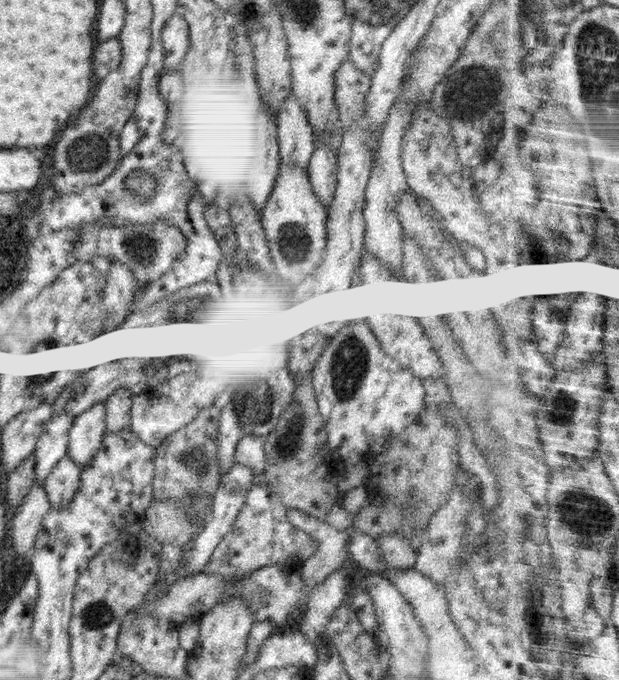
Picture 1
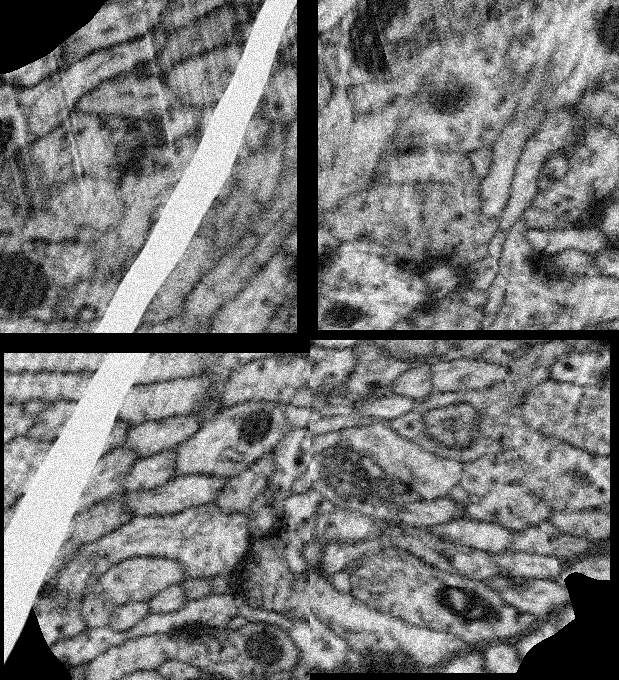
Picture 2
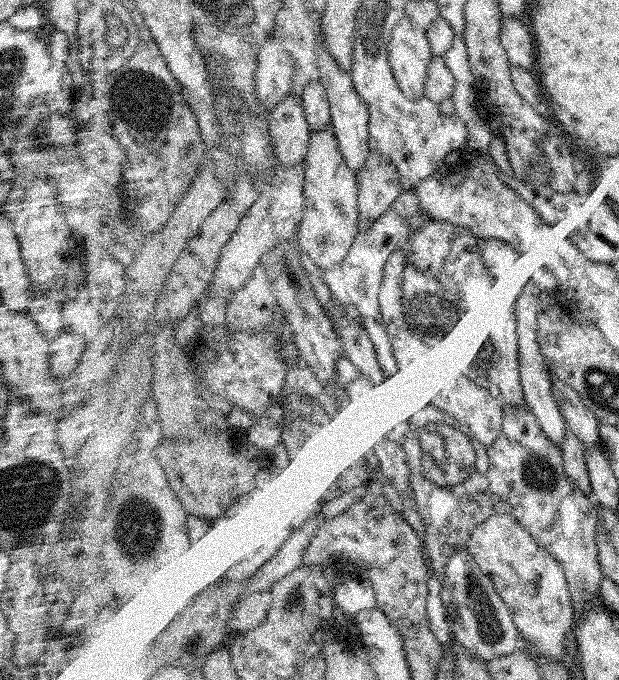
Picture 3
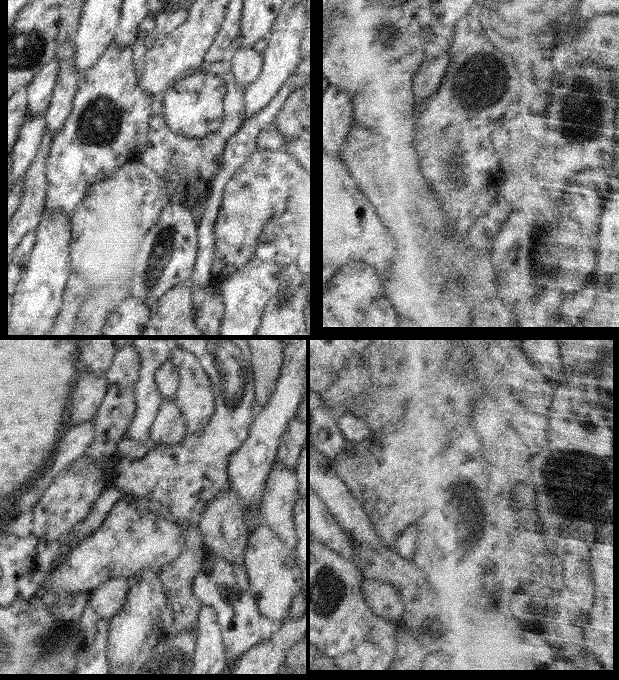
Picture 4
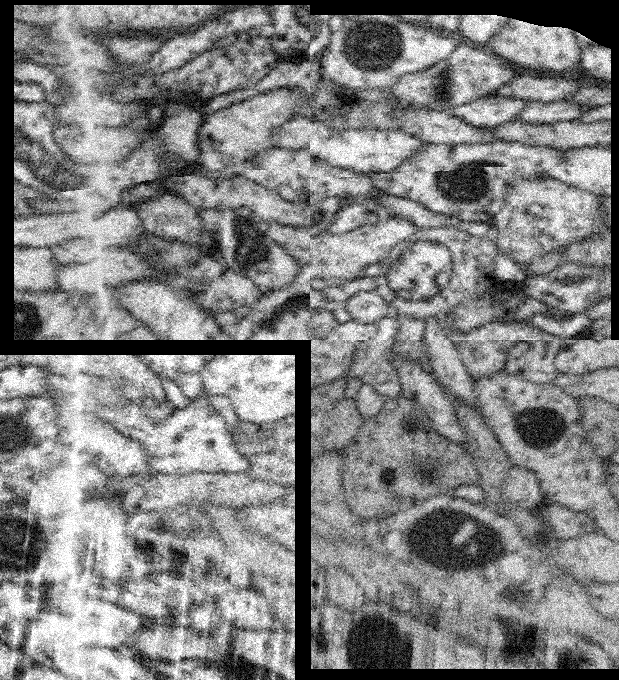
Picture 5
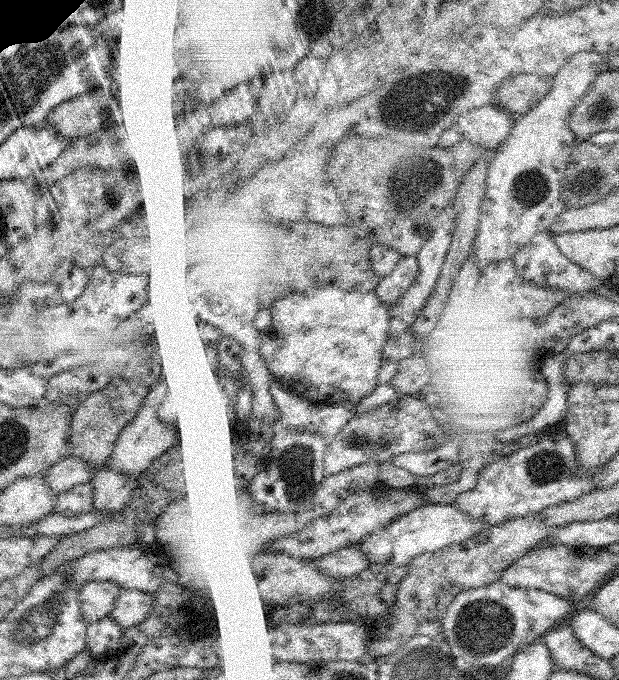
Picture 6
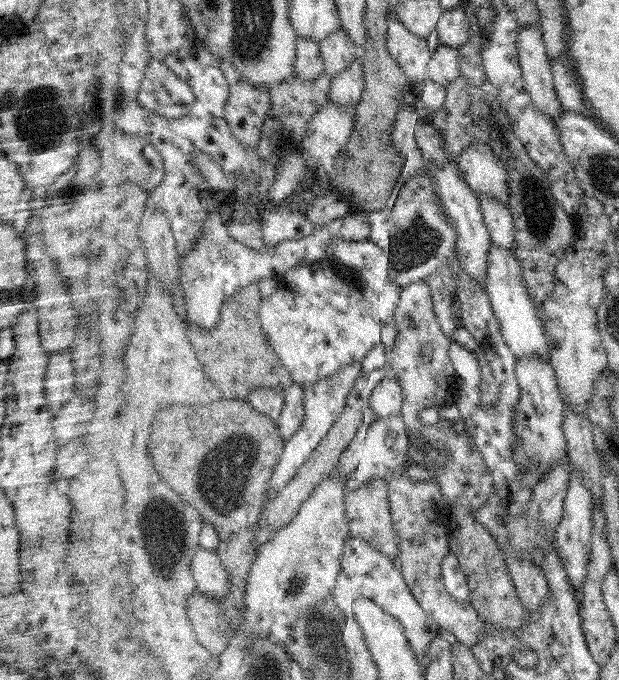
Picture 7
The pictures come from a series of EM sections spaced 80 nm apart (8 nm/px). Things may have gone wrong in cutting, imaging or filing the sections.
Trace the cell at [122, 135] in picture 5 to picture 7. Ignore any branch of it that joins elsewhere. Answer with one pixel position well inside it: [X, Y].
[442, 67]

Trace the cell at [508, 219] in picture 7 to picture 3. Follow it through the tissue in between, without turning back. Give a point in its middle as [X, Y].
[501, 260]

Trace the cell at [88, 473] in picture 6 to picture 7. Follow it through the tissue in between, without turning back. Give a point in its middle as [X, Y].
[308, 65]

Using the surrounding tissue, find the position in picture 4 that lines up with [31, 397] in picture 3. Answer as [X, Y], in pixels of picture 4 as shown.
[571, 384]

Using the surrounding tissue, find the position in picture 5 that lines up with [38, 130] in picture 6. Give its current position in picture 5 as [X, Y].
[97, 636]

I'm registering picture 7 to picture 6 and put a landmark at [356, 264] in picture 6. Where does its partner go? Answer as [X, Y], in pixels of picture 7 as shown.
[259, 383]

